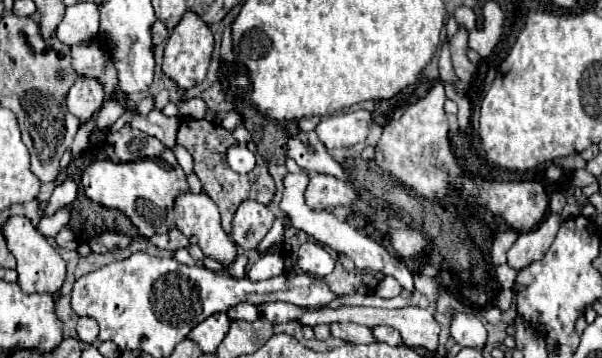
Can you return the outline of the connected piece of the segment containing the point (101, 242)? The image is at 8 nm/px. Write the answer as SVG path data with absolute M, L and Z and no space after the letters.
M103 233L95 239L89 241L93 253L107 253L115 247L121 247L121 245L127 245L129 243L129 237L127 235L117 235L117 233Z

